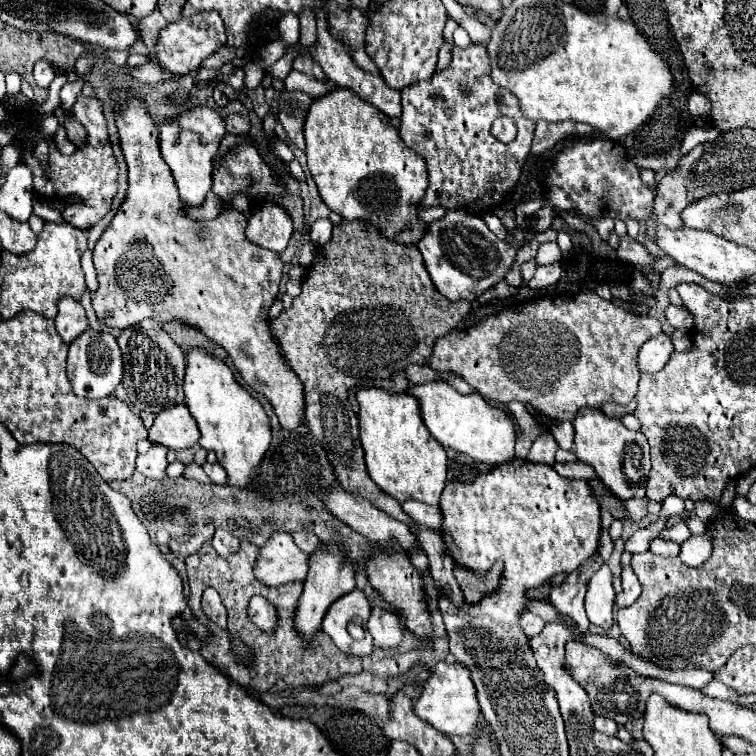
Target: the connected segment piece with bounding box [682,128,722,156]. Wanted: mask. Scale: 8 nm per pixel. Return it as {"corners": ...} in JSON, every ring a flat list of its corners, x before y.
{"corners":[[690,128,684,136,684,142,682,142,682,156,686,152,690,152,694,146,698,146,700,142,716,140,720,134,722,134,720,128]]}

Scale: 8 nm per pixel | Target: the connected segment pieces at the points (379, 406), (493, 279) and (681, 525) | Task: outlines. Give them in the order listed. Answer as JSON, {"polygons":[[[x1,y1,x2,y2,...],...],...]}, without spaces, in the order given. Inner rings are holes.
{"polygons":[[[360,388,356,392,356,400,358,400,358,420,360,420,360,442,366,454,366,468,370,478,380,486,382,492,386,492,388,496,396,498,398,502,406,502,406,500,418,500,424,504,438,504,440,494,444,490,446,484,446,452,442,448,440,442,436,442,428,428,424,428,422,416,420,416,420,408,418,408,418,400,412,398,408,392,398,392,398,394,390,394,384,388]],[[448,210,442,220,430,224,428,236,420,240,418,250,424,256,424,264,430,272,432,282,446,298,462,298,474,302,506,278,512,264,516,262,516,254,520,248,490,232,484,220,478,220,476,216,462,210]],[[678,522,678,524,674,524,674,526,666,526,664,530,660,530,660,534,658,534,658,538,662,538,662,540,670,540,670,542,678,542,678,544,682,544,684,540,688,540,690,538,690,532,688,532,688,528,686,528,686,522]]]}

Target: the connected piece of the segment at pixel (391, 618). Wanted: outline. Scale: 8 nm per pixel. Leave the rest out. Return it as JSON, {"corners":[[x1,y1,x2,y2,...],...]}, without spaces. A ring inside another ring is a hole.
{"corners":[[374,606,372,616,368,620,368,630,374,638,374,646,380,648,396,648,402,642,402,622,400,616,392,610]]}

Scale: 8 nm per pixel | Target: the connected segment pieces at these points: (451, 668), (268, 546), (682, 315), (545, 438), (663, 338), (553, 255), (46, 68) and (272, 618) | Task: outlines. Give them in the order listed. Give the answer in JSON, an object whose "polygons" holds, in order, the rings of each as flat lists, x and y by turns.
{"polygons":[[[446,660,444,664,436,664,434,674,424,684,424,694,414,704,414,712,448,736,480,736,480,708,476,700,476,688,470,678,470,670,464,664,450,664]],[[274,532,272,536,268,536,266,544,258,548,258,558,254,562,254,576,262,584,280,586,280,584,288,584,294,580,304,580,306,572,308,572,308,554,296,548,288,532]],[[668,306,666,322,672,324,676,330,684,330,684,332,688,332,692,328,692,316,682,306]],[[540,434,540,436,534,440,528,452,527,460,552,466,554,464,556,450,558,450,556,440,554,440,550,434]],[[660,334,652,340,648,340,640,352,638,352,638,372,640,374,648,374,648,372,658,372,670,358,672,354,672,340,666,334]],[[556,241,546,242,540,245,536,255,536,262,538,264,550,264,550,262,556,262,560,258,562,258,562,252,560,252]],[[36,62,34,64,34,80,36,80,36,86,48,88,52,84,54,76,56,74,54,74,54,70,52,70,52,66,48,62]],[[252,596,252,598,250,598,248,616,250,616,250,620,252,620,262,632,272,634,272,632,276,630,276,624,278,624,276,606,262,596]]]}

